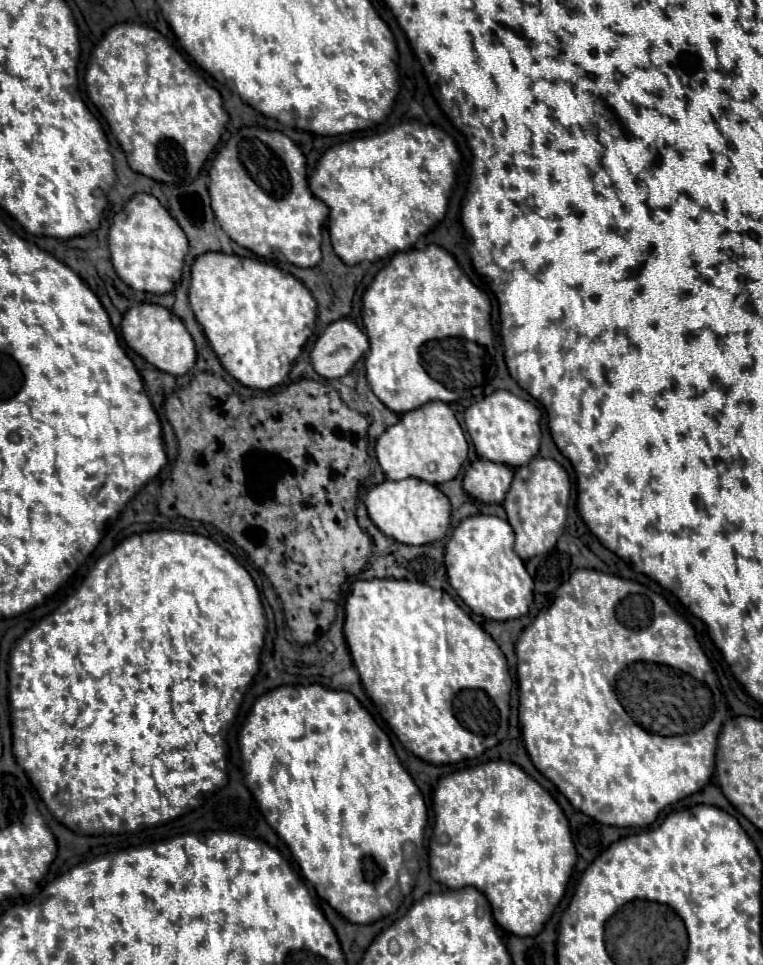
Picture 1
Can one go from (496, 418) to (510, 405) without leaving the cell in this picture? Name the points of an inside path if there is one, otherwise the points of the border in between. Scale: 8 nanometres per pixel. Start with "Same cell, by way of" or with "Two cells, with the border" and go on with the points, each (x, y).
Same cell, by way of (514, 415)

